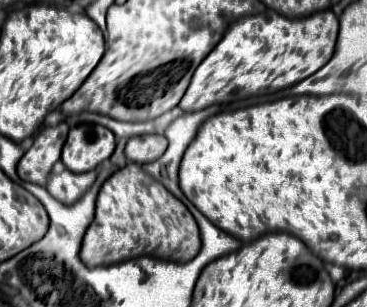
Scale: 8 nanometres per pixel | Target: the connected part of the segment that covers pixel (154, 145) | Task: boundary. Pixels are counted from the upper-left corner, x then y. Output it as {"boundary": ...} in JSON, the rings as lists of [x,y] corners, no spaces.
{"boundary":[[[146,134],[146,136],[134,136],[126,142],[124,154],[128,160],[136,164],[148,164],[162,156],[166,148],[166,138],[158,134]]]}

